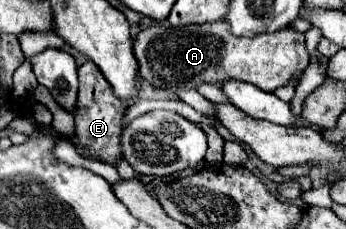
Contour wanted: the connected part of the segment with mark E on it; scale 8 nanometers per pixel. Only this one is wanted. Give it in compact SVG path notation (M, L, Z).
M91 60L79 66L77 74L79 74L79 92L77 92L77 110L75 110L75 134L65 136L65 140L69 140L77 148L77 152L83 154L85 158L117 166L121 160L119 136L127 106L113 94L111 84L105 80L101 70Z

